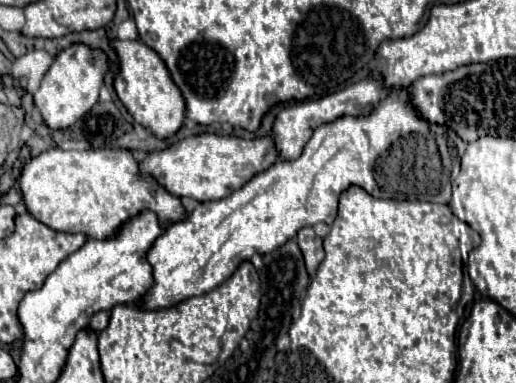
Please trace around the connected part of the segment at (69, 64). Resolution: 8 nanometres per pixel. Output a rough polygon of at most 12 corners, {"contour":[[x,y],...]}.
{"contour":[[63,48],[35,92],[49,128],[69,128],[97,102],[111,60]]}

